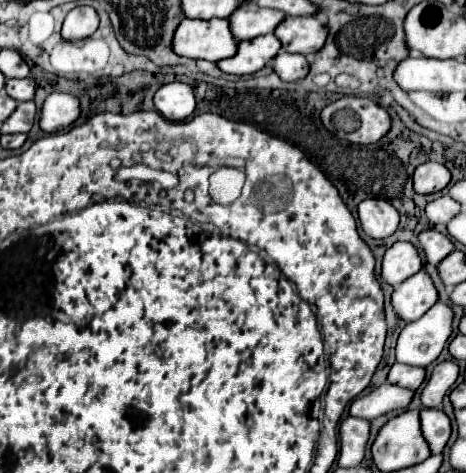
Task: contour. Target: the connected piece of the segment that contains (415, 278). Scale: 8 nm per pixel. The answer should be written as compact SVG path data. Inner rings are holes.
M425 270L409 276L401 282L391 296L391 304L397 316L405 322L415 322L437 302L437 290Z

